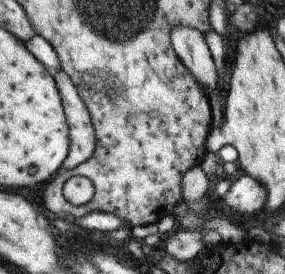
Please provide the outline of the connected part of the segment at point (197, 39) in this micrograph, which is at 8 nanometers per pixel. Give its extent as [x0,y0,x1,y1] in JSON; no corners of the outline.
[170,27,224,129]

